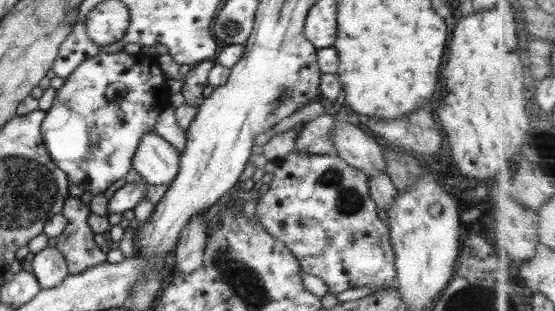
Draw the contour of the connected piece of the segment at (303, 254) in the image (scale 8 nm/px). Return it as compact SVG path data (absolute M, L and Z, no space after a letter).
M291 152L276 163L272 173L272 179L269 187L253 202L252 207L255 208L256 221L264 227L266 233L272 235L276 241L284 243L288 247L288 251L300 263L301 272L312 274L318 277L326 285L328 293L337 295L350 288L369 288L372 291L379 289L396 289L398 282L396 279L396 271L394 268L394 252L389 239L389 228L384 226L376 214L376 205L369 197L368 175L360 172L360 170L350 166L338 156L328 156L326 154L302 154L302 152Z

